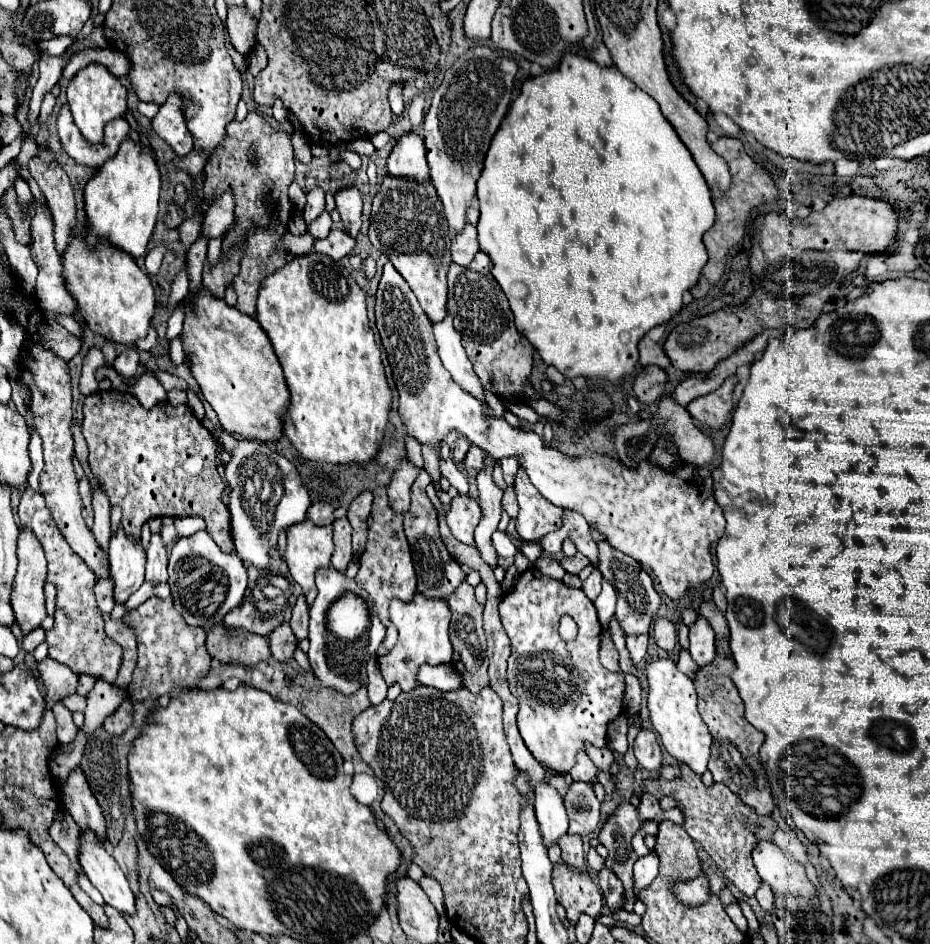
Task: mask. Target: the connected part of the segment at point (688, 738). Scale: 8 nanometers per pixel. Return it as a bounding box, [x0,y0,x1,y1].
[647,659,711,775]

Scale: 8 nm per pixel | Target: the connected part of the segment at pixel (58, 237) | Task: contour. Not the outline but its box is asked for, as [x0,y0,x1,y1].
[27,147,75,255]

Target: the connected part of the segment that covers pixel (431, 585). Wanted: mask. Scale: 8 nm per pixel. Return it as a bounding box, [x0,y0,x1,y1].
[405,469,465,599]

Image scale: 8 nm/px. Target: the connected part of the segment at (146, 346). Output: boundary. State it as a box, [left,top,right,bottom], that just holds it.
[137,327,157,351]

